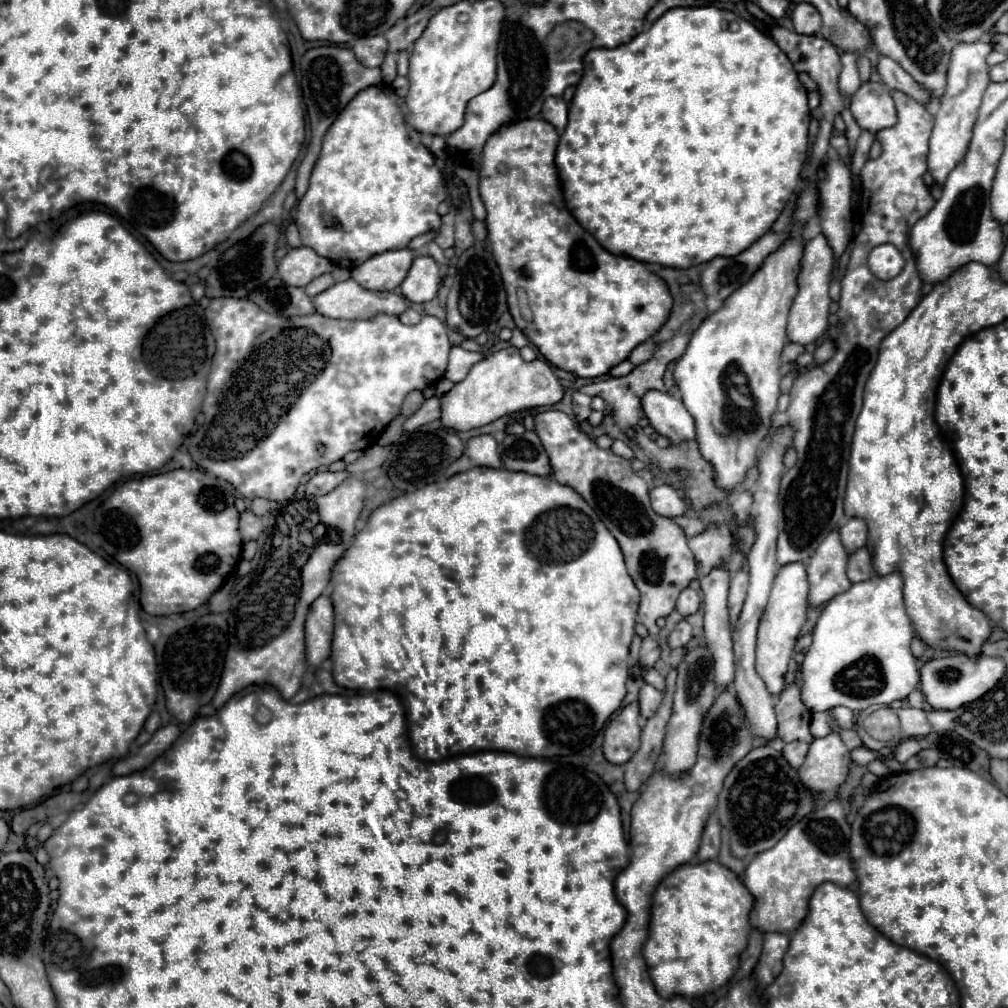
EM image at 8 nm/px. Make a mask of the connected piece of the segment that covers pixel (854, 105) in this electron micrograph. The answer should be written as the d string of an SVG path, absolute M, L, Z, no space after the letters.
M866 81L850 99L850 113L860 125L870 133L878 133L884 127L892 127L896 123L896 107L892 101L892 93L884 89L884 83Z

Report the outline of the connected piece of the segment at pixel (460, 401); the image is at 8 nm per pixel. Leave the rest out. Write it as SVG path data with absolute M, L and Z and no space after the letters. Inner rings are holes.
M506 347L494 353L488 353L478 361L462 383L456 383L442 397L442 417L444 427L454 431L468 431L474 427L488 425L504 415L528 411L534 407L550 407L558 403L564 395L564 389L554 375L552 367L544 359L534 359L526 363L520 357L516 347Z

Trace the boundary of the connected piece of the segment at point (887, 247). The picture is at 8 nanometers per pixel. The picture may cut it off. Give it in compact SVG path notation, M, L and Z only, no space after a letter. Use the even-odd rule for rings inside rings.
M884 243L870 251L870 269L878 279L882 281L894 279L902 271L902 267L904 259L892 243Z

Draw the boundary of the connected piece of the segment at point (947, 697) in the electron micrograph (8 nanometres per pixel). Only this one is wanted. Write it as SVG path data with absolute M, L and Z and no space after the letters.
M952 655L952 657L940 657L928 661L920 669L920 689L926 695L926 703L930 707L940 709L956 709L964 703L972 703L972 699L980 699L984 693L988 693L1004 675L1006 665L1000 657L986 657L978 655L976 659L968 655Z

